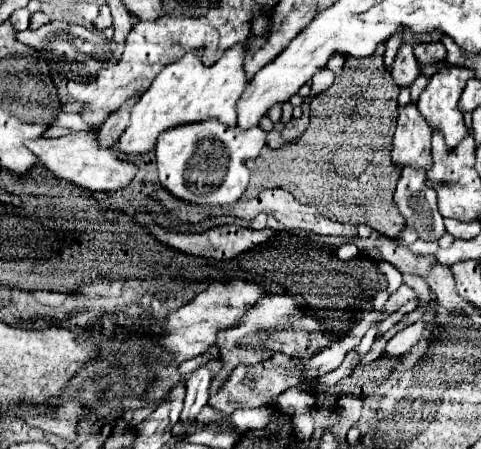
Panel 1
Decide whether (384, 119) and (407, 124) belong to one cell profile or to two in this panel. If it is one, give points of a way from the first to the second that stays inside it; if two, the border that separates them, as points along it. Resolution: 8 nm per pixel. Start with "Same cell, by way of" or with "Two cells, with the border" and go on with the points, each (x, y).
Two cells, with the border (399, 107), (395, 132), (393, 132), (393, 145), (391, 152), (392, 163), (396, 167), (399, 167), (401, 170)

